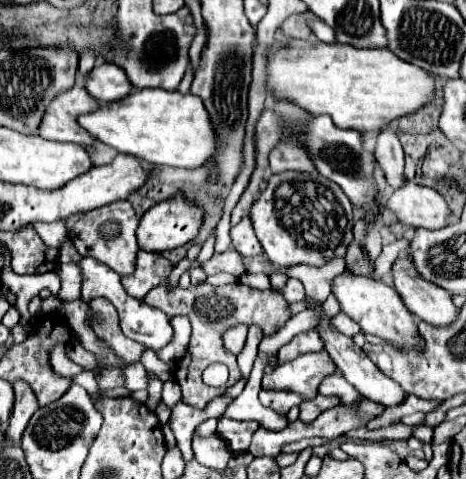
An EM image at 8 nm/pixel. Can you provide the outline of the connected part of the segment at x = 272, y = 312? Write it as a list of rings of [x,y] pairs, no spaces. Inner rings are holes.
[[[241,282],[227,284],[225,288],[213,288],[213,286],[207,286],[207,284],[197,284],[197,286],[189,286],[189,288],[181,288],[181,286],[167,288],[167,284],[161,284],[161,286],[153,288],[143,298],[143,302],[147,306],[163,310],[169,318],[187,316],[191,320],[193,334],[191,334],[191,340],[189,340],[189,346],[187,346],[183,358],[177,362],[175,380],[177,380],[177,384],[181,386],[181,392],[183,392],[181,400],[185,404],[195,406],[195,408],[203,408],[209,400],[223,394],[225,386],[231,386],[233,382],[237,382],[241,378],[235,356],[229,354],[229,350],[225,350],[223,342],[221,342],[221,332],[225,328],[235,326],[235,324],[247,324],[247,326],[249,324],[259,324],[263,328],[263,334],[273,334],[291,316],[283,296],[279,296],[273,290],[255,290],[255,288],[249,288],[249,286],[241,284]],[[211,362],[223,362],[229,368],[229,382],[225,386],[221,386],[221,388],[207,386],[201,380],[201,372]]]

